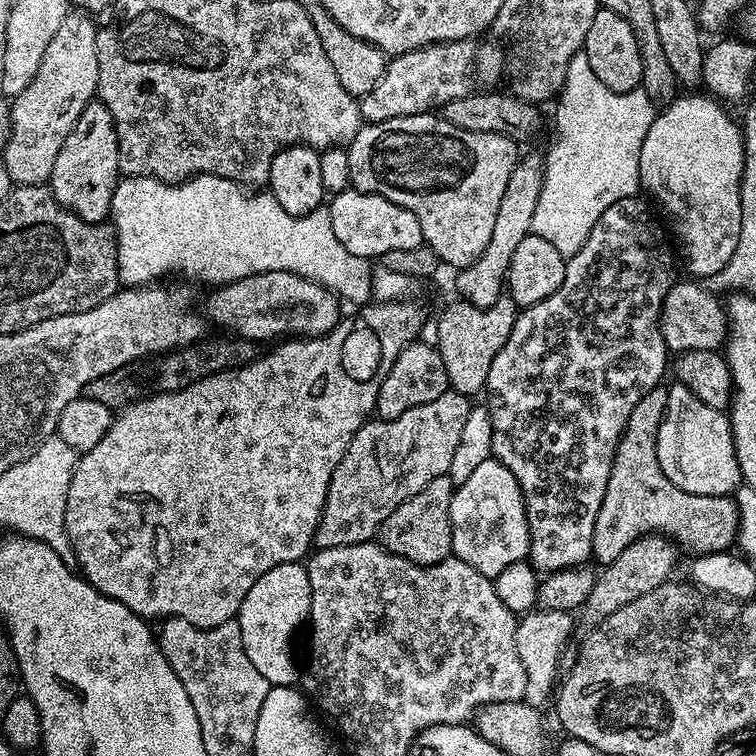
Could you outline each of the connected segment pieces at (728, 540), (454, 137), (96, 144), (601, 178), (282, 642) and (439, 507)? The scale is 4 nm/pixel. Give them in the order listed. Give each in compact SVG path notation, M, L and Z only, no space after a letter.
M661 386L650 390L634 406L634 414L626 422L624 432L614 454L614 462L610 470L610 482L606 486L606 494L602 498L602 506L598 510L598 518L594 522L594 538L592 539L592 556L595 563L600 566L608 565L618 554L625 550L626 546L636 539L652 533L659 533L675 542L681 549L689 548L692 554L706 552L726 552L737 543L740 534L740 515L738 506L732 496L703 496L702 494L690 494L670 482L663 473L658 462L659 423L662 422L666 410L668 388Z
M431 111L390 118L381 124L365 123L347 145L351 187L385 196L390 202L410 210L410 214L418 218L418 226L422 226L424 243L434 250L441 265L448 267L449 264L453 270L468 268L479 258L482 250L486 250L486 242L490 242L502 193L518 163L516 148L517 141L510 136L462 130L462 126L454 126L446 122L443 115Z
M90 103L86 106L86 110L82 110L66 142L62 142L62 150L58 150L58 158L54 158L54 170L50 181L54 198L78 218L91 224L102 224L109 219L114 190L121 179L114 118L104 104Z
M582 50L576 52L574 58L570 58L570 66L566 66L564 87L560 89L560 95L555 104L557 136L556 141L552 144L552 149L548 152L548 157L542 160L544 182L542 184L542 194L538 196L538 206L534 209L531 235L546 238L546 242L554 242L558 246L558 254L562 254L567 258L578 254L578 250L582 250L586 238L590 238L590 230L594 230L594 226L598 222L598 218L602 218L602 210L606 210L606 206L610 206L622 198L636 196L641 191L640 155L642 154L642 142L646 142L646 134L654 122L658 108L657 105L652 103L651 98L649 98L642 86L629 92L615 92L614 90L610 90L610 86L605 86L602 82L598 82L598 74L594 74L594 70L590 70L590 62Z
M296 561L268 570L250 588L237 616L243 649L254 668L271 687L293 687L300 678L292 642L296 632L307 623L310 610L310 580L307 567Z
M448 476L434 478L418 494L411 496L386 522L378 533L379 543L395 556L406 558L415 564L437 564L452 556L452 527L450 526L450 502L454 485Z

